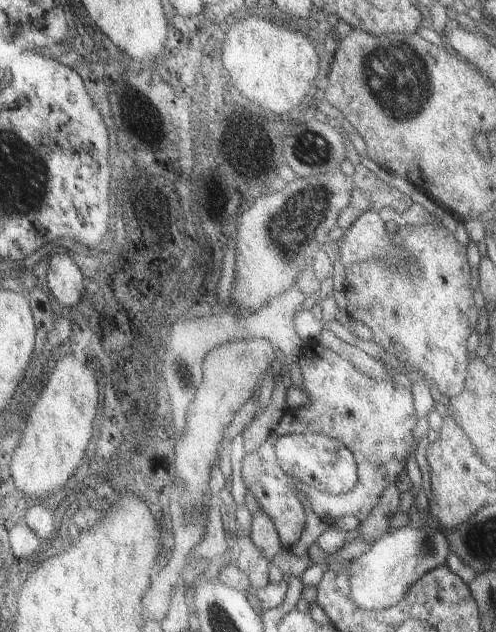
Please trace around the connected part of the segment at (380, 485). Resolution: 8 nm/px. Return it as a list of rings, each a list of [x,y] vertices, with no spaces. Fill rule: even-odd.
[[[314,345],[313,351],[314,363],[308,361],[310,357],[297,359],[302,371],[301,388],[308,397],[308,403],[295,410],[286,407],[279,423],[274,425],[262,445],[245,453],[240,462],[244,487],[270,519],[284,547],[294,545],[300,537],[308,511],[330,526],[344,515],[352,515],[359,522],[366,519],[384,488],[396,482],[400,471],[404,470],[406,459],[411,457],[410,453],[417,446],[412,433],[417,417],[414,415],[411,391],[406,385],[394,379],[376,381],[323,345]],[[304,432],[334,438],[350,451],[357,467],[357,480],[350,491],[341,495],[324,494],[294,477],[288,477],[278,467],[273,453],[276,438]]]

